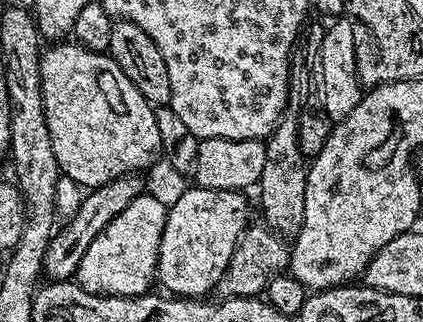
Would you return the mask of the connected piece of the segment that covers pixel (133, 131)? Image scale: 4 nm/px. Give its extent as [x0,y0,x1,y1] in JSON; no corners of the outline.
[40,41,162,189]

